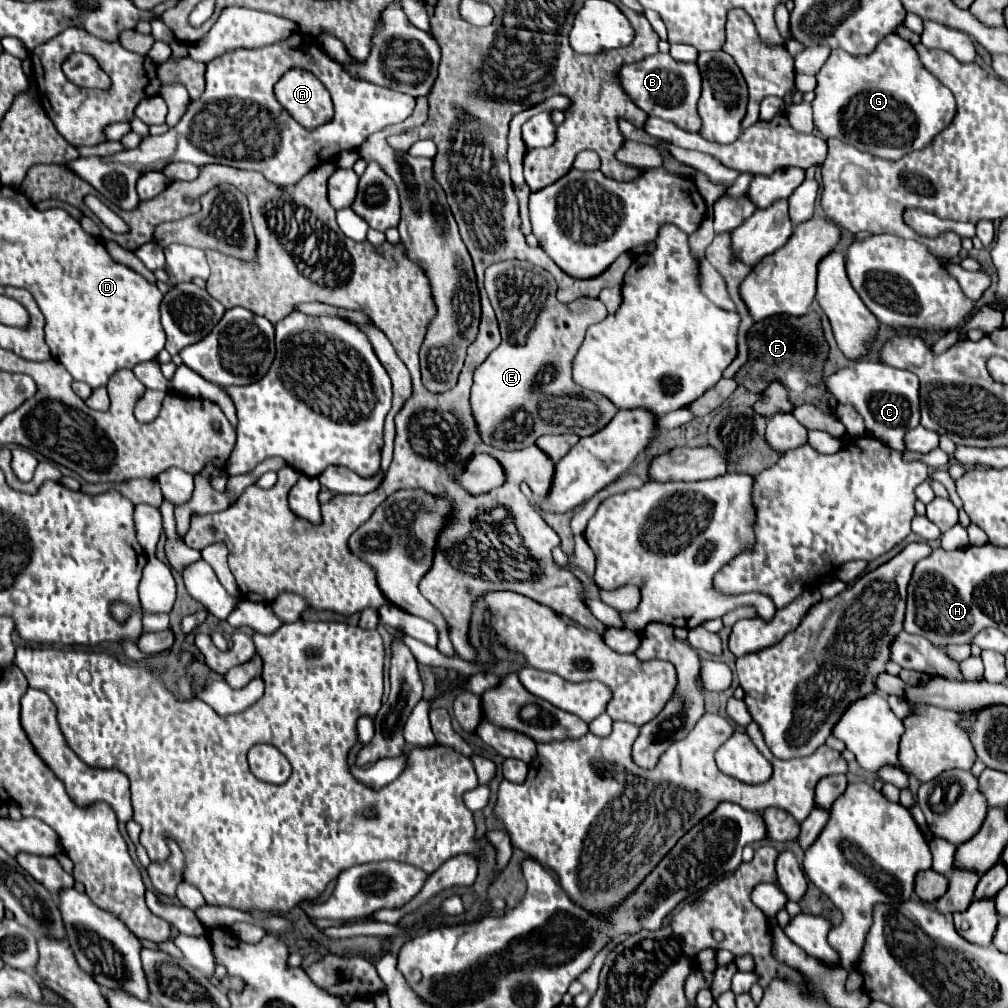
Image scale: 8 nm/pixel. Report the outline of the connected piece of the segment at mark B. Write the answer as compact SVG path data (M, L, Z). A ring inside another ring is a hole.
M655 53L643 61L623 65L619 71L619 83L629 99L643 109L649 117L671 119L683 131L701 131L701 119L697 113L697 101L701 95L701 75L695 63L677 63L671 55Z

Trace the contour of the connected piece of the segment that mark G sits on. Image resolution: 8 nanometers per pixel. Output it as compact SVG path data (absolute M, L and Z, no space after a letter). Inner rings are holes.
M897 33L887 35L871 55L847 55L843 49L833 49L831 57L825 61L817 73L817 87L813 99L813 119L815 127L825 139L837 137L859 151L867 151L881 159L901 159L907 153L925 149L931 145L937 133L941 133L955 117L953 93L931 75L919 61L915 47L901 39Z

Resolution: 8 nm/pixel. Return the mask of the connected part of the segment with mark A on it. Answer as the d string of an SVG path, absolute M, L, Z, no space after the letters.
M287 71L275 85L275 95L305 129L315 129L333 117L333 103L327 89L309 71Z

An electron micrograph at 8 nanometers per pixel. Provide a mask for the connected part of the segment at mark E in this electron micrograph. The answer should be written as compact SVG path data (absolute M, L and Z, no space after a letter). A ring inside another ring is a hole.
M495 263L487 269L487 293L489 299L493 299L503 343L474 372L470 405L479 423L483 443L501 449L523 449L547 433L575 433L587 437L601 431L615 417L619 407L605 395L579 387L571 379L571 363L585 339L587 327L603 321L607 317L607 307L591 297L579 297L567 305L559 303L555 297L557 283L549 271L543 271L541 267L511 267L511 263Z

